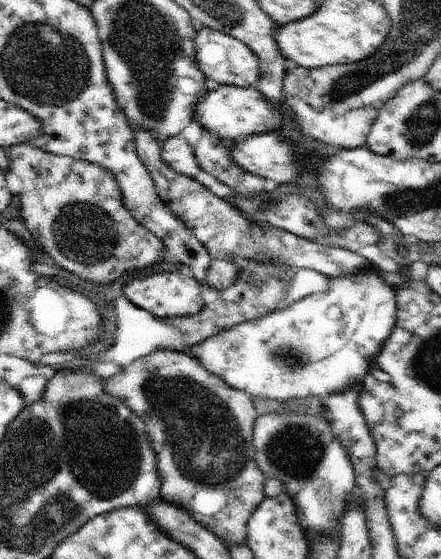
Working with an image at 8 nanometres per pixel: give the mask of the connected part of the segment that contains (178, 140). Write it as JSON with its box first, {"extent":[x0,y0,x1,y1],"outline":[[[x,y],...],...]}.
{"extent":[160,134,200,178],"outline":[[[181,134],[171,136],[162,144],[160,157],[175,174],[193,178],[200,171],[193,149]]]}

